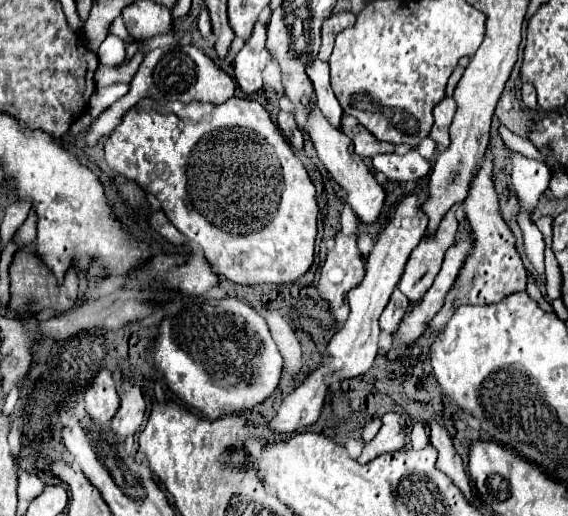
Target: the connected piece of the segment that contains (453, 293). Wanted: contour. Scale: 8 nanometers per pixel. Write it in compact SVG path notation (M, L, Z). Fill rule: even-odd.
M491 155L485 157L479 173L475 175L475 179L471 181L471 189L465 203L465 217L473 229L473 251L467 255L465 265L457 277L457 283L453 285L453 289L447 295L445 307L431 319L429 323L429 331L425 331L425 335L431 335L435 331L441 331L447 325L447 319L451 317L453 309L465 303L471 305L483 305L483 303L497 303L503 297L517 293L517 291L525 291L525 281L527 281L527 273L523 267L523 261L515 249L515 237L509 231L509 227L505 225L501 213L499 213L499 205L497 205L497 195L495 195L495 187L493 187L493 161Z

